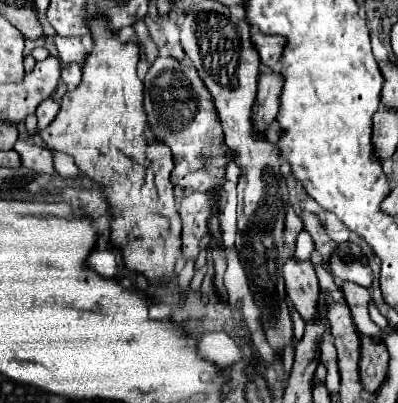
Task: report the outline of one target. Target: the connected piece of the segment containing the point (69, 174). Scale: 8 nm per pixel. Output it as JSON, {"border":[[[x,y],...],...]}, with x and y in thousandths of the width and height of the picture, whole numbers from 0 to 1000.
{"border":[[[133,380],[133,390],[138,390],[138,419],[148,424],[153,439],[163,439],[163,444],[188,444],[188,439],[198,434],[198,419],[193,419],[193,409],[183,404],[178,390],[153,385],[153,380]]]}

